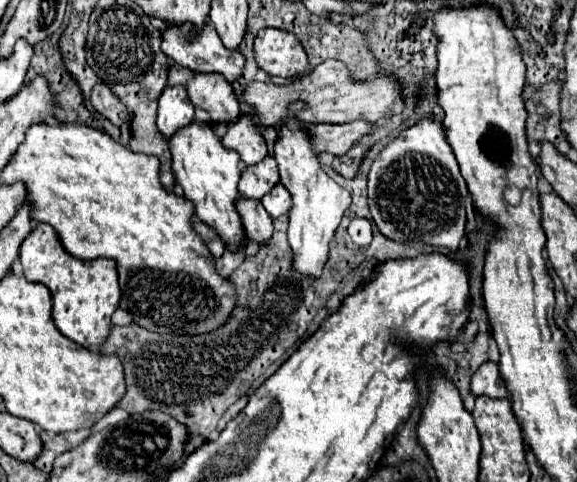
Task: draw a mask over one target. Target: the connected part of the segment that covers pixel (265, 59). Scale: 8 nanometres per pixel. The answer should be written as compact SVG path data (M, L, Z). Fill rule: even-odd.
M261 30L253 42L253 52L257 66L269 76L295 78L307 70L307 54L301 42L285 30Z

